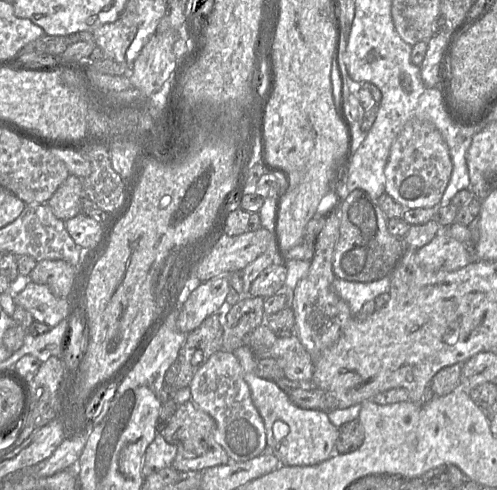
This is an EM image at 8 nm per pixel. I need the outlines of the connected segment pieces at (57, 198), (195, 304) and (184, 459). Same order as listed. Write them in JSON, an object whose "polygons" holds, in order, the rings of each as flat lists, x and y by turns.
{"polygons":[[[69,174,47,201,47,206,58,219,66,221,81,212,83,197,82,179]],[[228,275,203,281,190,293,177,318,177,327,184,333,197,328,205,318,216,313,229,292]],[[192,399,179,405,170,423,160,434,167,442,177,447,172,467,178,471,202,471,231,461,225,449,216,440,215,420]]]}

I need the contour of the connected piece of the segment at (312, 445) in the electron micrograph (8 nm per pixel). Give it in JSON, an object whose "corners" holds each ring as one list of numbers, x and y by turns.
{"corners":[[242,345,236,348,233,353,240,362,253,403,264,422,267,438,265,452,275,455,283,466,315,465,332,456,335,453,338,429,329,420,327,412,304,409,295,405,275,381,257,376,255,374,257,357,250,347]]}

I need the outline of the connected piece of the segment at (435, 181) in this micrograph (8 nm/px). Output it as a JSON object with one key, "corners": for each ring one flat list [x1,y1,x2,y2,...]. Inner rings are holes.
{"corners":[[408,120,390,148,385,167,385,193,407,209,436,209,451,174,452,161,440,132,426,120]]}

